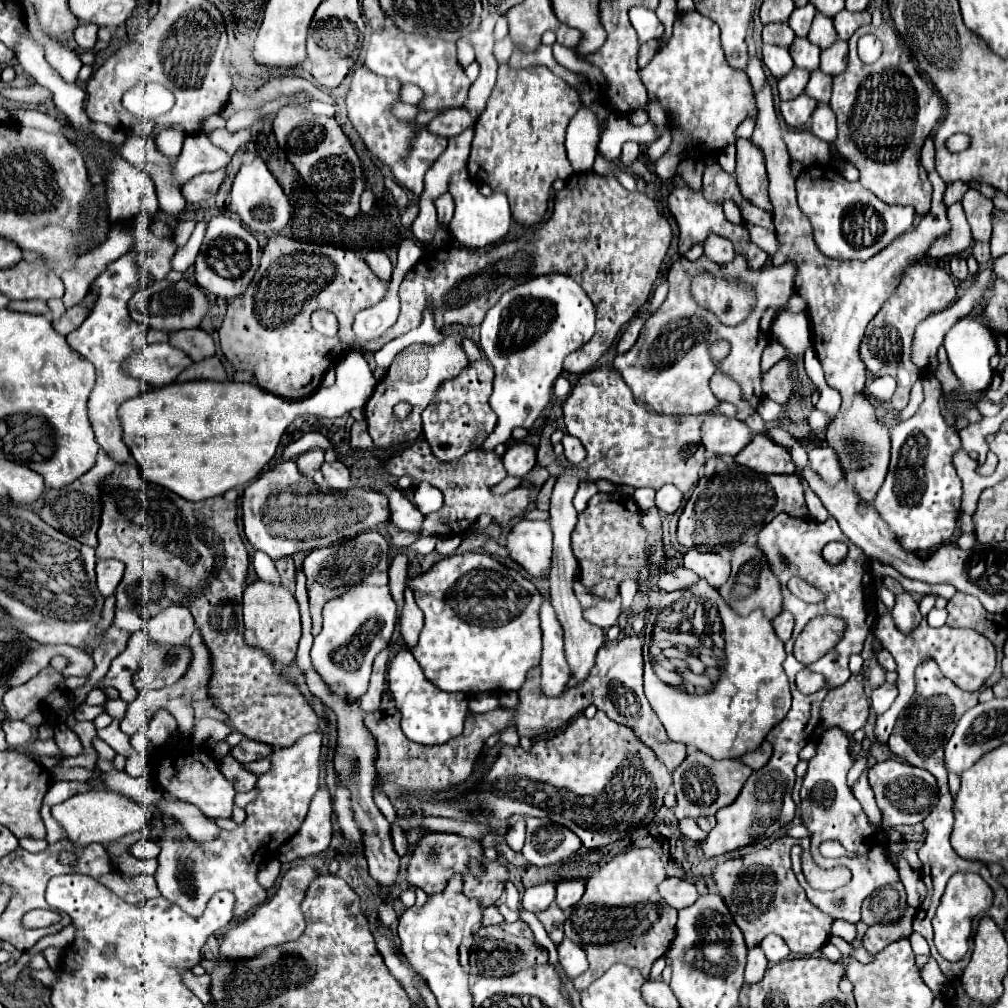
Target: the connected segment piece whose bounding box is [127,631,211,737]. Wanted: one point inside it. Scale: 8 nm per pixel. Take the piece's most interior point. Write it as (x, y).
(178, 699)

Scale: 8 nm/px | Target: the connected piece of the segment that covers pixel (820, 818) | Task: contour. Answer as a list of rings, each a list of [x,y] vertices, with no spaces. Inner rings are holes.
[[[831,727],[827,729],[819,741],[817,741],[817,753],[815,757],[809,761],[809,769],[807,775],[803,779],[803,787],[801,787],[801,817],[803,823],[811,829],[811,857],[815,861],[817,867],[821,869],[833,869],[837,865],[849,867],[851,871],[851,881],[839,889],[833,891],[817,891],[811,889],[809,883],[805,881],[803,869],[801,869],[801,847],[793,847],[791,849],[791,861],[793,861],[793,871],[801,883],[801,887],[807,891],[807,897],[813,905],[817,905],[821,911],[829,913],[835,919],[847,919],[847,921],[859,921],[859,909],[865,897],[869,897],[873,893],[873,885],[889,885],[897,881],[897,869],[891,865],[891,861],[887,859],[887,837],[883,833],[883,829],[873,827],[859,801],[853,797],[849,785],[847,785],[847,773],[853,765],[853,759],[849,755],[849,733],[845,733],[839,727]],[[823,841],[839,841],[847,853],[853,853],[853,857],[843,855],[837,859],[827,859],[821,855],[819,845]],[[835,901],[841,901],[843,905],[835,905]]]

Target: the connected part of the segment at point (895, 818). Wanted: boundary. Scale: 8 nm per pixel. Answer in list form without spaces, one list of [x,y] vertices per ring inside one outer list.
[[[889,759],[883,763],[875,763],[869,769],[867,777],[877,799],[877,807],[883,813],[883,827],[921,823],[927,817],[927,813],[931,813],[931,809],[935,807],[935,801],[939,799],[935,777],[919,767],[907,765],[905,761]]]

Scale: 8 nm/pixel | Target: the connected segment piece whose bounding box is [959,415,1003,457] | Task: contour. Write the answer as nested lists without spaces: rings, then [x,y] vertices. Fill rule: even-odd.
[[[995,415],[995,417],[981,417],[979,421],[971,423],[969,427],[961,429],[959,431],[959,437],[961,437],[961,443],[963,443],[963,449],[967,453],[977,453],[977,455],[987,455],[989,451],[989,445],[985,441],[985,437],[989,433],[995,433],[999,429],[1003,421]]]

